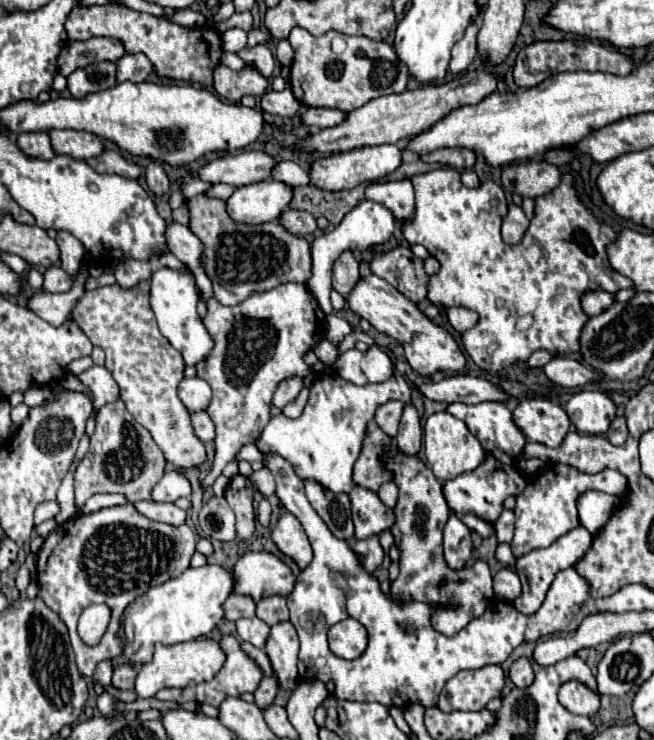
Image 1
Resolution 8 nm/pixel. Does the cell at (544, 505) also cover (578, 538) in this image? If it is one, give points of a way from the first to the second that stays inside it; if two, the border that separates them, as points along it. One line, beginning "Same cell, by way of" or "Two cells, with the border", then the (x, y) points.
Two cells, with the border (516, 558), (535, 549), (550, 547), (559, 537), (563, 537), (569, 531), (573, 531), (573, 529), (580, 526)

